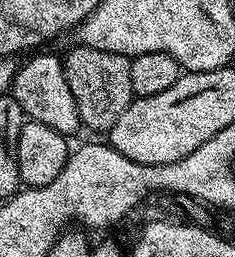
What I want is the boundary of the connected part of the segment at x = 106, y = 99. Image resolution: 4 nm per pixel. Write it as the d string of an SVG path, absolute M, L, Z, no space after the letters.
M74 45L64 55L64 77L68 77L68 89L72 89L72 97L76 97L76 109L80 113L80 121L85 130L109 133L112 125L120 121L124 109L134 102L136 96L132 89L131 58L120 53L108 53L102 49L94 49Z

